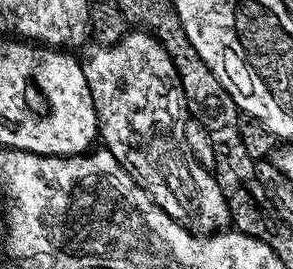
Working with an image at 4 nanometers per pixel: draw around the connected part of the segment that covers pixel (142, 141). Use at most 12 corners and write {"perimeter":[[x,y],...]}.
{"perimeter":[[132,29],[83,60],[103,146],[175,223],[227,228],[174,61]]}

